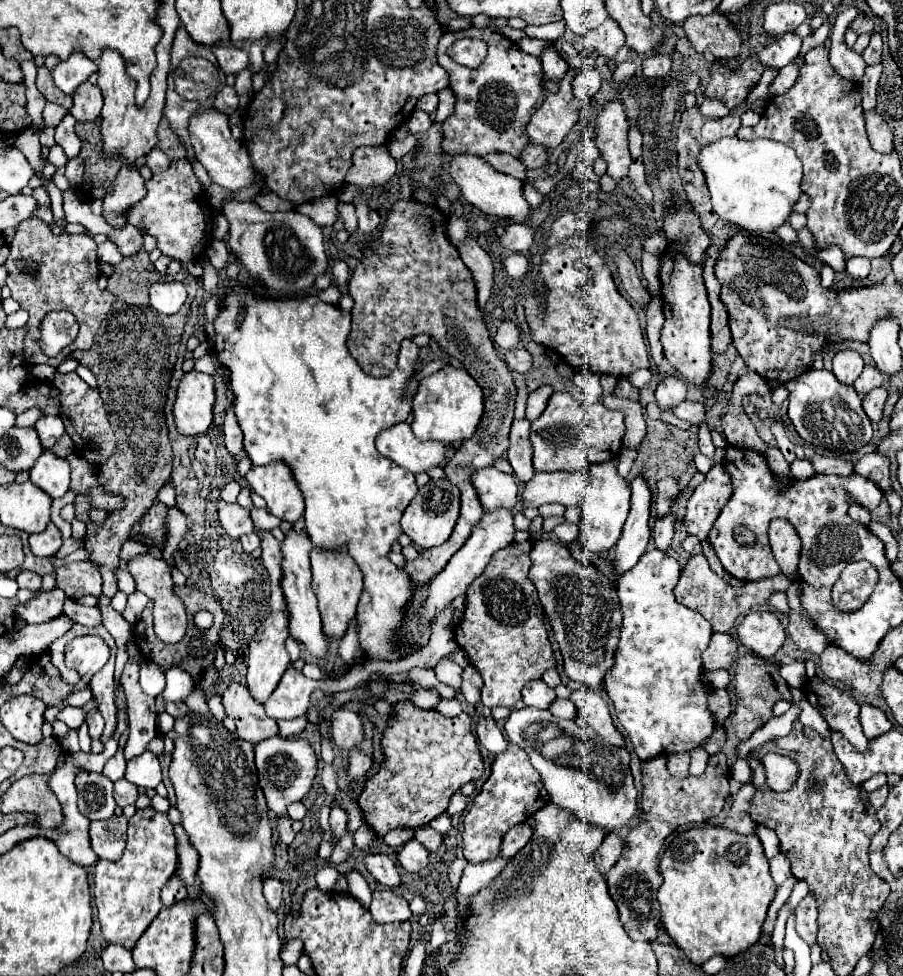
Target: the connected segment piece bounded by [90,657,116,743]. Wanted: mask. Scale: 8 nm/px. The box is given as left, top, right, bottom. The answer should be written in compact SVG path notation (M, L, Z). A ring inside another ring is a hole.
M114 657L90 679L90 689L96 699L96 707L100 709L106 727L100 737L100 741L108 741L116 729L116 707L114 707Z

